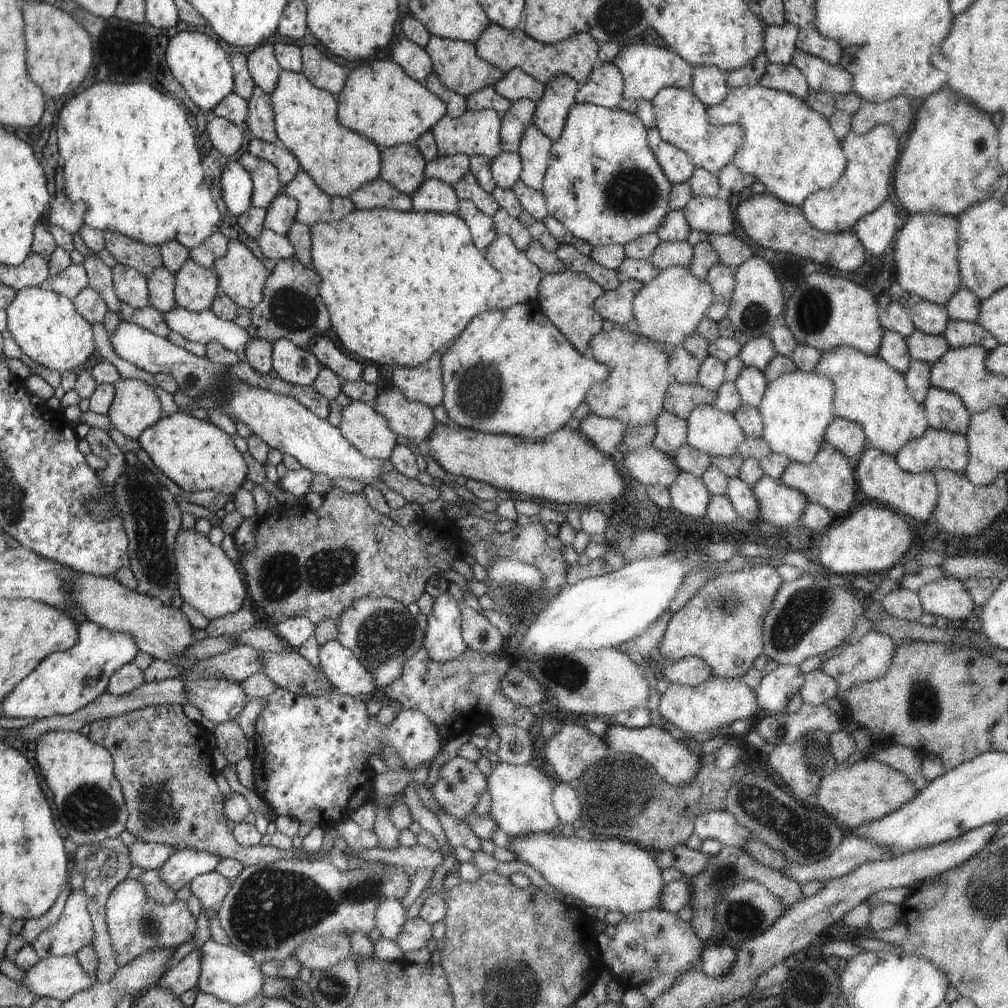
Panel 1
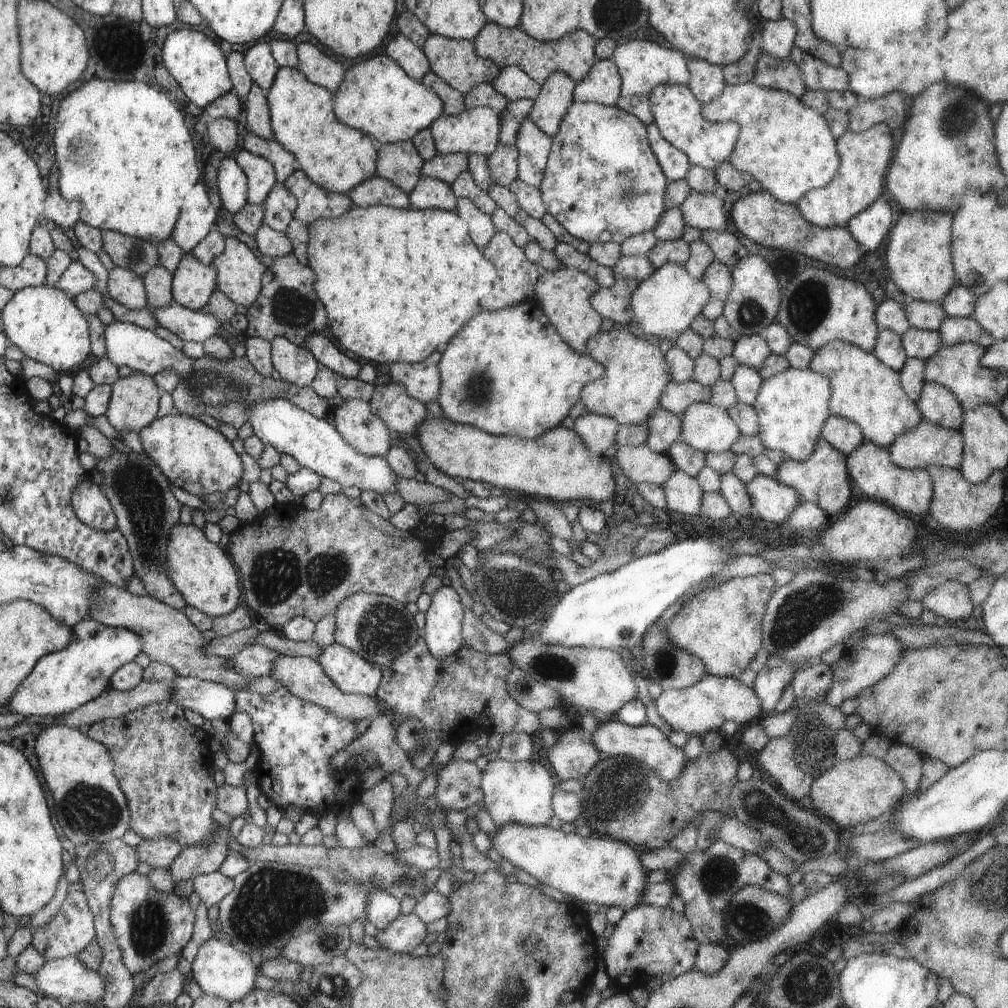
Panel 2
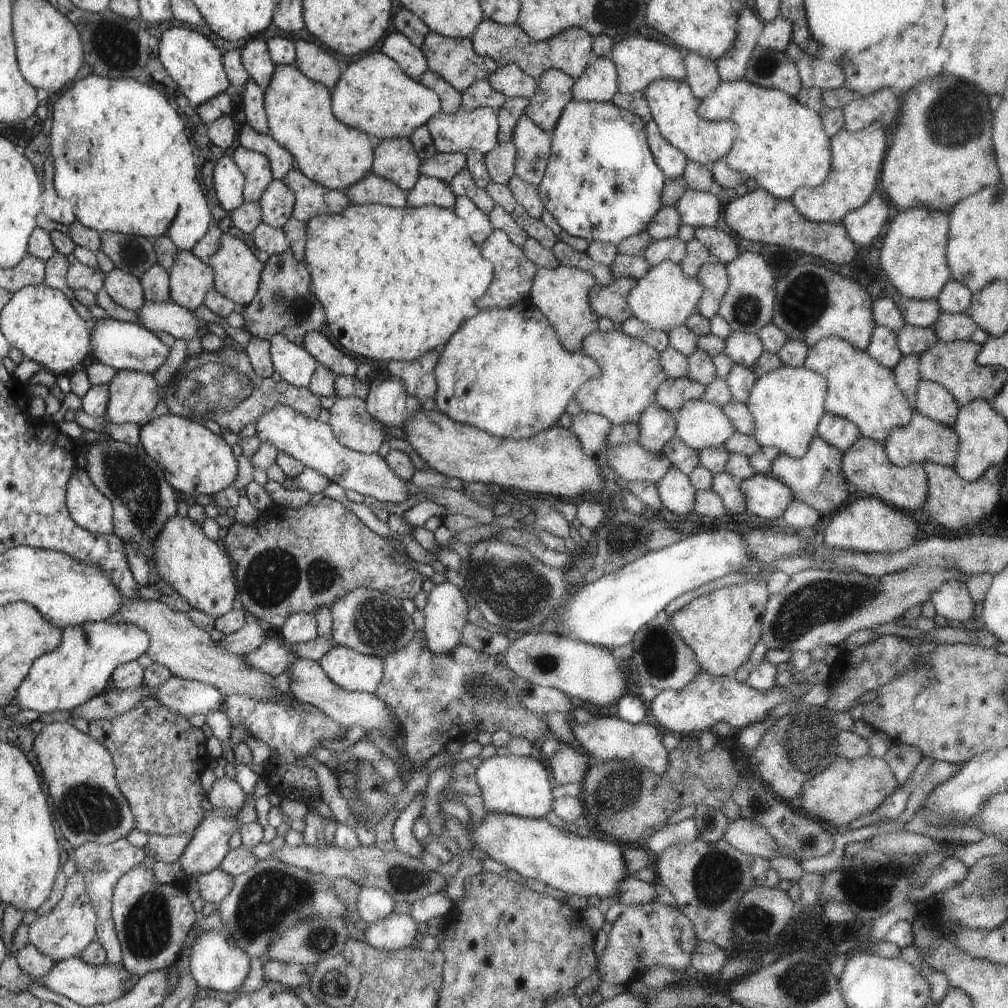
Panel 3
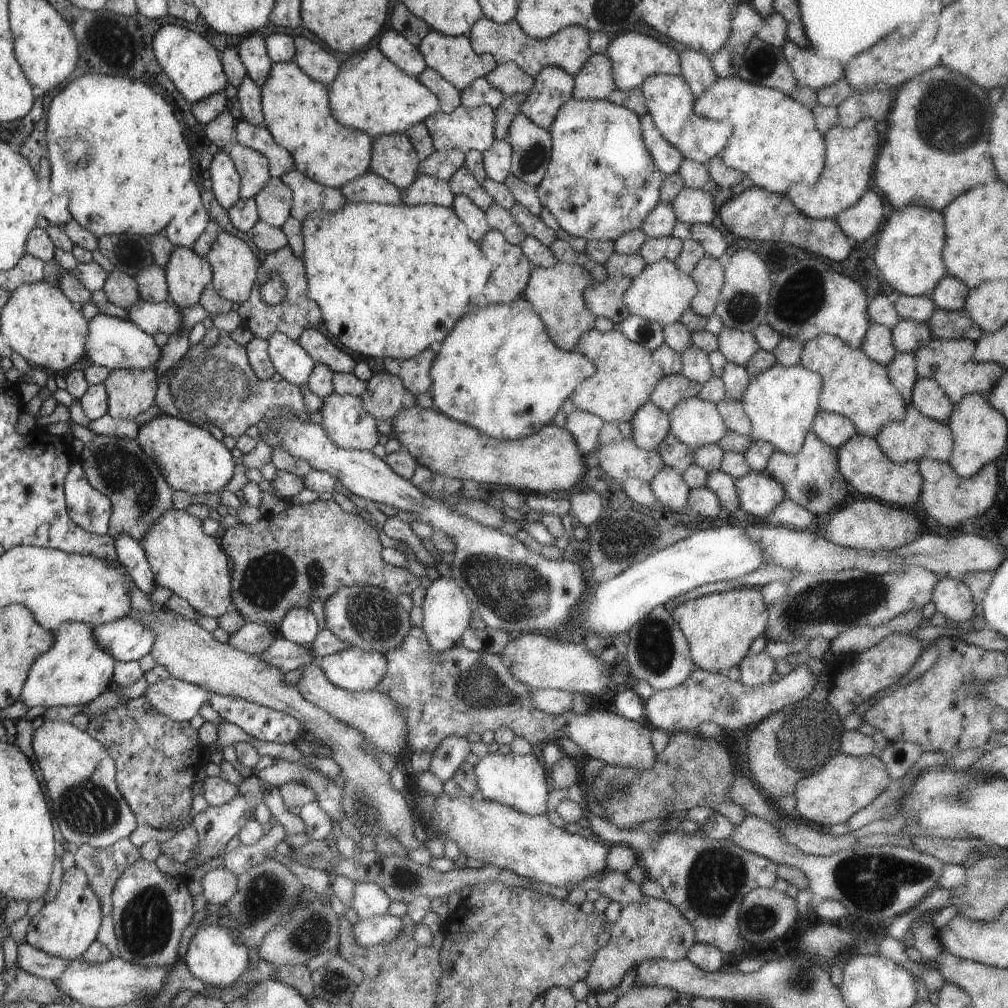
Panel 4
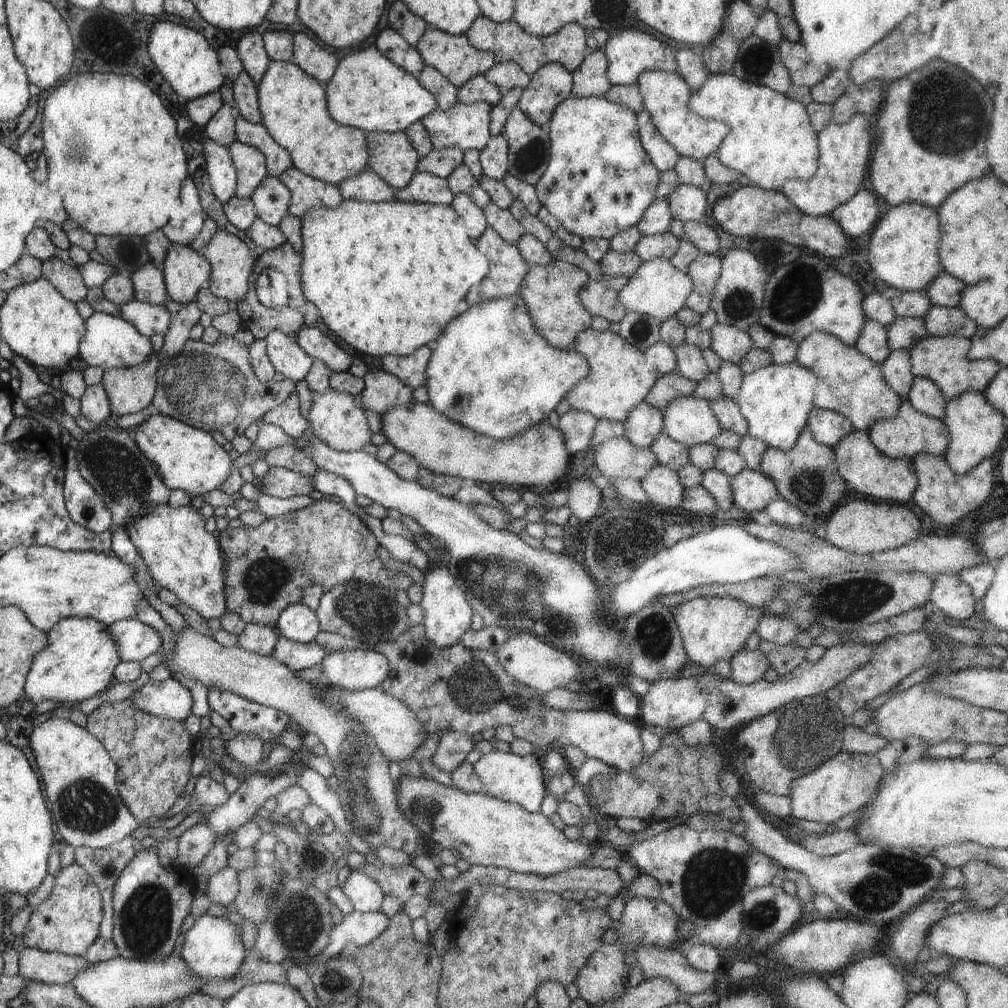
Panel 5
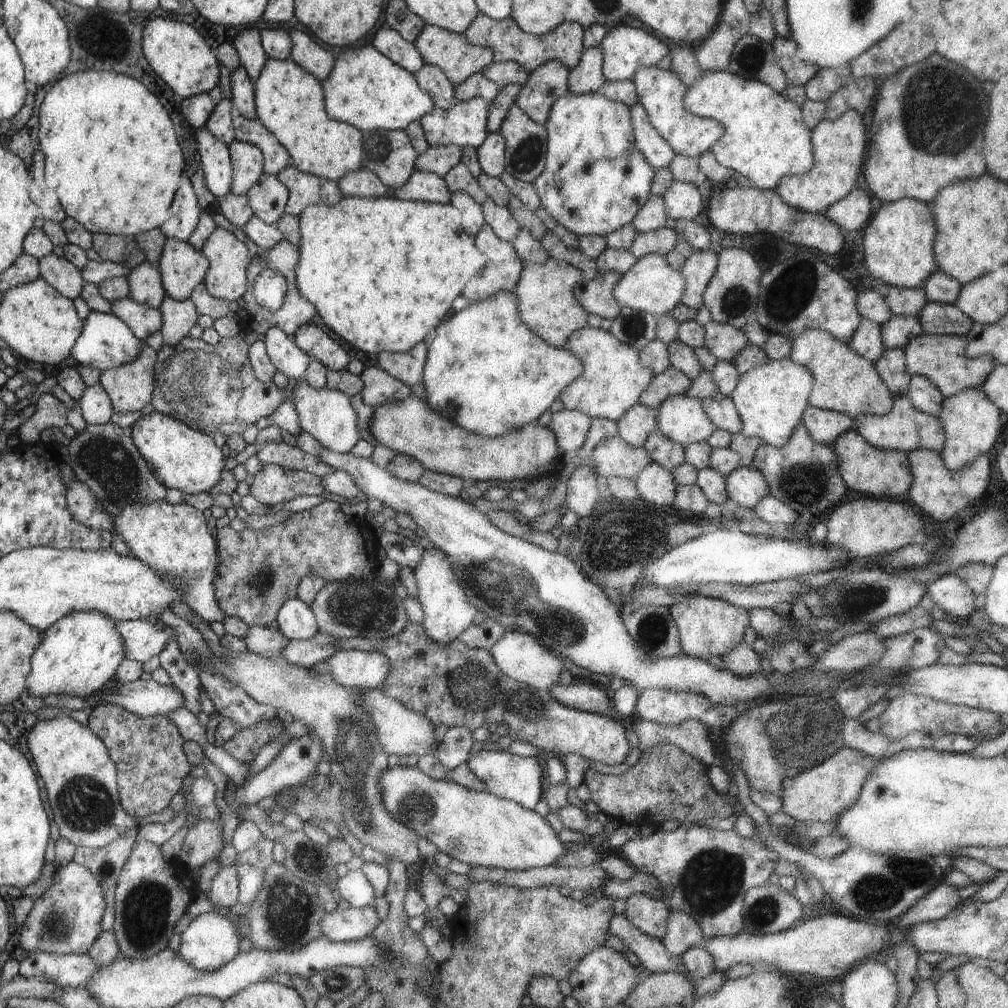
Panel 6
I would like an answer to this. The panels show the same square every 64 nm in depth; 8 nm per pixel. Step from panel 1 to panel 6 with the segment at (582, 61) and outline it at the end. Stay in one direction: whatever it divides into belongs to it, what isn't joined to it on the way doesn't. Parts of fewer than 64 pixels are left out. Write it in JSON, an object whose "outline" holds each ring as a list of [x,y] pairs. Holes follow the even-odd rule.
{"outline":[[[480,14],[463,32],[470,42],[493,50],[493,60],[514,61],[529,73],[541,64],[559,60],[569,69],[578,64],[581,54],[585,51],[585,27],[575,22],[565,21],[555,29],[543,35],[531,35],[523,30],[511,16],[504,20],[494,20],[488,15]]]}

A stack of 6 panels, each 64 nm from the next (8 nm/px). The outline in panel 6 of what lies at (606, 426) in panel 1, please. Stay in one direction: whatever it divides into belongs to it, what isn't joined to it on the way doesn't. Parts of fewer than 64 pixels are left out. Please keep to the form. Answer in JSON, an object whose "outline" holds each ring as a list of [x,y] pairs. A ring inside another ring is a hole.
{"outline":[[[563,409],[552,415],[547,427],[556,435],[562,456],[574,458],[588,437],[592,420],[590,416],[572,409]]]}

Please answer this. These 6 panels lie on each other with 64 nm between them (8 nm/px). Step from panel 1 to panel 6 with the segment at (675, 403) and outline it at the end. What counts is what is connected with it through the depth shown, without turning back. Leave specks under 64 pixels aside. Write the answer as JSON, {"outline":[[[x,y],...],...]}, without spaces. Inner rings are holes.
{"outline":[[[672,366],[653,377],[649,388],[642,392],[639,403],[655,412],[670,396],[685,395],[692,382],[686,374]]]}

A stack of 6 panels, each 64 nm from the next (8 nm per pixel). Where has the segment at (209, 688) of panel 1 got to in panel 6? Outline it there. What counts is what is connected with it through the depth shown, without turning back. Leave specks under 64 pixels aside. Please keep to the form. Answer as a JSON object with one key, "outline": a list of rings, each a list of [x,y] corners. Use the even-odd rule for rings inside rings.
{"outline":[[[115,679],[93,693],[88,693],[84,700],[96,698],[100,703],[116,704],[128,712],[142,717],[166,716],[172,710],[184,708],[186,698],[176,686],[165,686],[152,680],[122,684]]]}

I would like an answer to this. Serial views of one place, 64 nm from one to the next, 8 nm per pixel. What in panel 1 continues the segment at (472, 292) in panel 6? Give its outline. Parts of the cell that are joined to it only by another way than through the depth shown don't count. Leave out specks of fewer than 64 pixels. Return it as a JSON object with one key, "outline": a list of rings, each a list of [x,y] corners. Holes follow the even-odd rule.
{"outline":[[[498,235],[493,244],[486,248],[484,256],[492,264],[492,268],[501,275],[501,282],[498,282],[492,288],[492,292],[490,292],[490,296],[486,300],[489,310],[505,310],[524,303],[535,305],[539,299],[541,281],[545,278],[544,270],[534,265],[526,257],[525,252],[517,248],[516,242],[513,241],[512,237]]]}

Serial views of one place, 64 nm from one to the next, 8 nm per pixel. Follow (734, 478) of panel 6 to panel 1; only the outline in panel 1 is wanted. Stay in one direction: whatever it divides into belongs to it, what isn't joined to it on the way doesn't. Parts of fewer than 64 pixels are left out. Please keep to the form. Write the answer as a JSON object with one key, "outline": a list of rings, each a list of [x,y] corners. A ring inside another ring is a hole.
{"outline":[[[767,475],[756,482],[752,490],[760,504],[760,519],[778,528],[798,526],[802,512],[806,512],[810,504],[804,493],[788,488]]]}

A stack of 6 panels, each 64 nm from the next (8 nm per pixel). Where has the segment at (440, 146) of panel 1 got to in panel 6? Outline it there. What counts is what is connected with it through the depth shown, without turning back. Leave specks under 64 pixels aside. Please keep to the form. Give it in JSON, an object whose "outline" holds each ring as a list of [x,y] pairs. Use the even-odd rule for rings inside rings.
{"outline":[[[476,97],[465,101],[456,101],[447,109],[434,108],[418,120],[425,132],[426,140],[430,147],[456,145],[461,149],[472,147],[477,149],[489,135],[488,116],[489,101]]]}

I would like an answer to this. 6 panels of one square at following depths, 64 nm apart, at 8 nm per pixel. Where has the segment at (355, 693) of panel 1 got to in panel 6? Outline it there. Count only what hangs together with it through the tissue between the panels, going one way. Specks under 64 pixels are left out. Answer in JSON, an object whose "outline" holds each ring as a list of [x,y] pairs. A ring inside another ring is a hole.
{"outline":[[[338,650],[328,658],[330,676],[344,688],[373,690],[383,687],[392,671],[384,653],[360,650]]]}

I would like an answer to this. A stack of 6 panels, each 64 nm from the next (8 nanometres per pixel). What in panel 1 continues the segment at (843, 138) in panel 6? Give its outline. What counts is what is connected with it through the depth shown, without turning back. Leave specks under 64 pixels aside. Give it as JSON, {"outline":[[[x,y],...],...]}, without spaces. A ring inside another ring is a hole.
{"outline":[[[888,125],[876,126],[866,134],[850,133],[841,142],[842,149],[845,150],[846,157],[849,158],[849,167],[838,180],[833,188],[814,193],[802,204],[802,212],[805,217],[821,232],[848,232],[851,231],[858,220],[868,216],[870,212],[877,211],[888,198],[890,192],[890,182],[892,182],[892,170],[896,172],[896,164],[900,158],[900,146],[898,146],[898,136],[894,134],[896,130]]]}

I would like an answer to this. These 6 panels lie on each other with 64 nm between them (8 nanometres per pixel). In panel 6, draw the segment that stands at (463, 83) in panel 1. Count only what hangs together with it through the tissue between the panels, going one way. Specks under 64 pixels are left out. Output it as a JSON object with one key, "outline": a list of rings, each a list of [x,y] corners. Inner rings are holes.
{"outline":[[[424,25],[413,43],[421,51],[425,64],[439,66],[453,85],[460,84],[494,62],[491,48],[475,45],[464,33],[450,32],[436,25]]]}

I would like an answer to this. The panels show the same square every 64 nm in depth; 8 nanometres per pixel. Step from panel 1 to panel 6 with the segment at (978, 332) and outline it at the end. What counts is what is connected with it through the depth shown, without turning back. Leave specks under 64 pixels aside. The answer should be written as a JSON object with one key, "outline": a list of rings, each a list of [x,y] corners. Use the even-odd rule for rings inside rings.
{"outline":[[[928,302],[917,317],[923,332],[930,335],[964,336],[971,332],[974,323],[955,304]]]}

